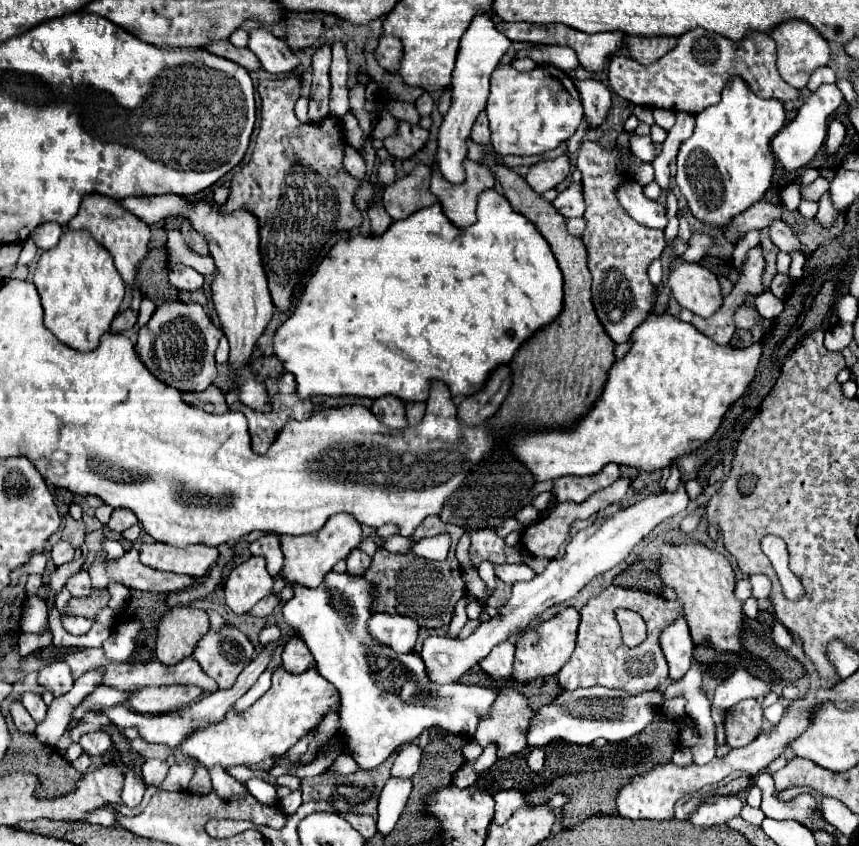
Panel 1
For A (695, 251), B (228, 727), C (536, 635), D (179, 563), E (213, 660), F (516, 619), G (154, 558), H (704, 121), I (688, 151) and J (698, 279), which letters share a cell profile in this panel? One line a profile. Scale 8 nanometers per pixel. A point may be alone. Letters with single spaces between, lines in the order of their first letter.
A
B
C
D G
E
F
H I
J

